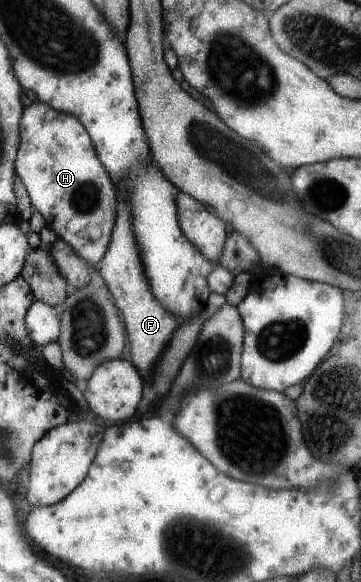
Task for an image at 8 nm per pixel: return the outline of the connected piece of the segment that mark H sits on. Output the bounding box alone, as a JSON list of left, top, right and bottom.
[17,102,118,268]

